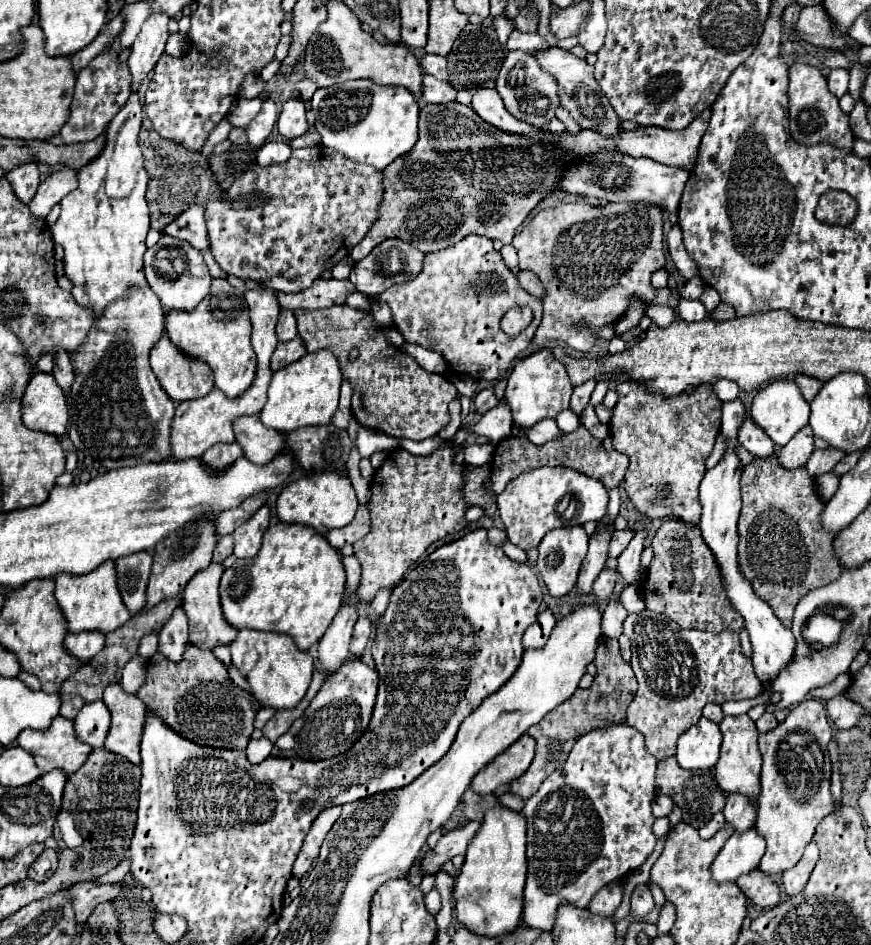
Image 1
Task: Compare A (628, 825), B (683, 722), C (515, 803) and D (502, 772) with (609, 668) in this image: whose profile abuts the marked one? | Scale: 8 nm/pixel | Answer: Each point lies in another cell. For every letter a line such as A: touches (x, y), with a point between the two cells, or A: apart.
A: touches (570, 752)
B: touches (635, 691)
C: touches (518, 795)
D: touches (532, 758)

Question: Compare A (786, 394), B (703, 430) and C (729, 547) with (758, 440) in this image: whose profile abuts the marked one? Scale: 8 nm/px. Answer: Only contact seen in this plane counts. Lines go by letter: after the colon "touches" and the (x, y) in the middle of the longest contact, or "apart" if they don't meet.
A: touches (763, 430)
B: apart
C: touches (739, 427)

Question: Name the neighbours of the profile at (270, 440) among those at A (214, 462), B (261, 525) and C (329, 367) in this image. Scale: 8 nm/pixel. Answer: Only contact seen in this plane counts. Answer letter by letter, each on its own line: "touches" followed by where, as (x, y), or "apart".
A: touches (241, 447)
B: apart
C: touches (268, 427)

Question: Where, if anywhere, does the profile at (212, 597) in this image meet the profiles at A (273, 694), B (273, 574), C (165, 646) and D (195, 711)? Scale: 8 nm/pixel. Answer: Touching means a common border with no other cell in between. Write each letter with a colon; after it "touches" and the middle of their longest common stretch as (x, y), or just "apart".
A: touches (235, 637)
B: touches (221, 605)
C: touches (187, 623)
D: touches (201, 647)

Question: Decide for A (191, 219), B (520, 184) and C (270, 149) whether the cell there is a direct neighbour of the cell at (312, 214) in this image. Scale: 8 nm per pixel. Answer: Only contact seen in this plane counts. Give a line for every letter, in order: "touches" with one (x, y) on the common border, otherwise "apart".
A: touches (205, 229)
B: touches (378, 213)
C: touches (275, 164)

